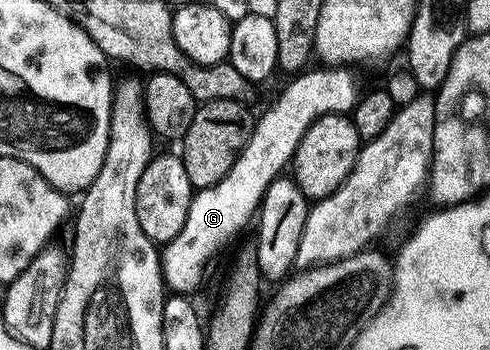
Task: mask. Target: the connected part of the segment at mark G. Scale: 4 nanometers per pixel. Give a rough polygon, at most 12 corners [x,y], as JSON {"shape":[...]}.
{"shape":[[343,67],[298,72],[256,118],[231,171],[194,192],[161,273],[193,295],[209,260],[254,220],[303,135],[352,114]]}

